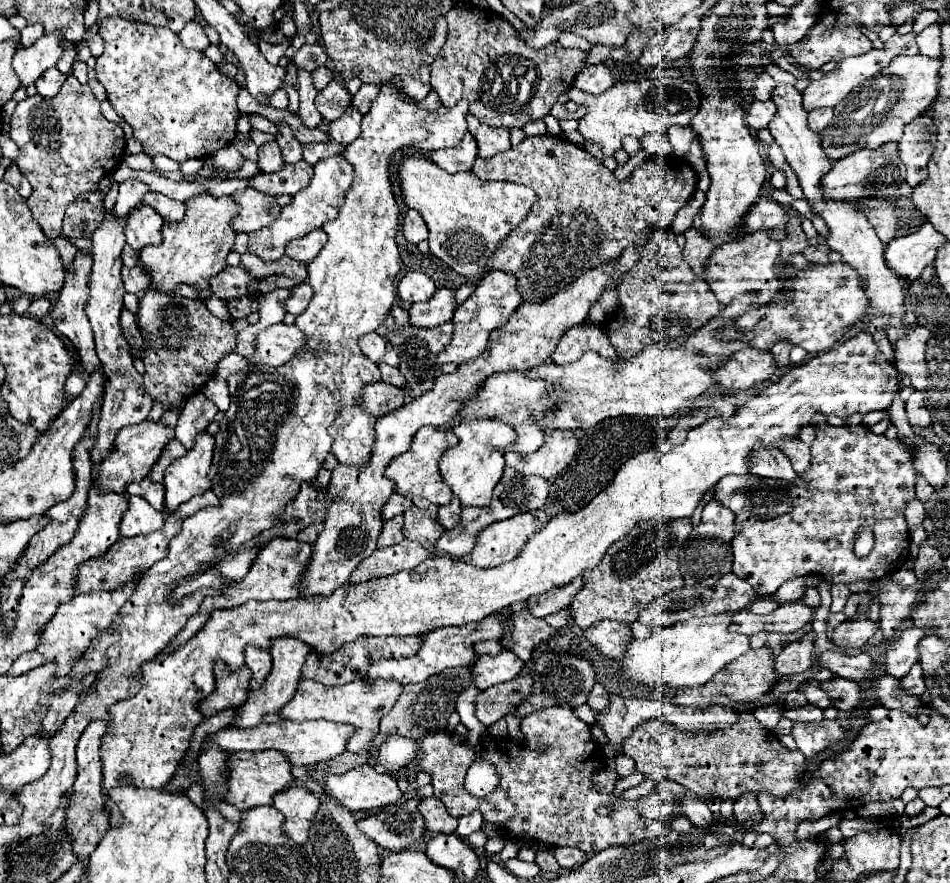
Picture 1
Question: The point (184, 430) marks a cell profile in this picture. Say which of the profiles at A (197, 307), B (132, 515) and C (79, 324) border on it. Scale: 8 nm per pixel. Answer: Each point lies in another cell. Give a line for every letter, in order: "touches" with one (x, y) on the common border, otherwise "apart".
A: touches (188, 396)
B: apart
C: apart

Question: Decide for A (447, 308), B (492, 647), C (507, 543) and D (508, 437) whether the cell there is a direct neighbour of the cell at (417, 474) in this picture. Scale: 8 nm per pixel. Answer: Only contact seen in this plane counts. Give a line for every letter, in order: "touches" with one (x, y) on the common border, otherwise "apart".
A: apart
B: apart
C: apart
D: touches (439, 461)

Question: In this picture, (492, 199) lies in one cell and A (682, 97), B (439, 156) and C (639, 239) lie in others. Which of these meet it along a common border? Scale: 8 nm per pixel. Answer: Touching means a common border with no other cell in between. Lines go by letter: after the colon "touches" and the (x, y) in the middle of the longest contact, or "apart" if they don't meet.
A: apart
B: touches (443, 168)
C: touches (521, 221)

